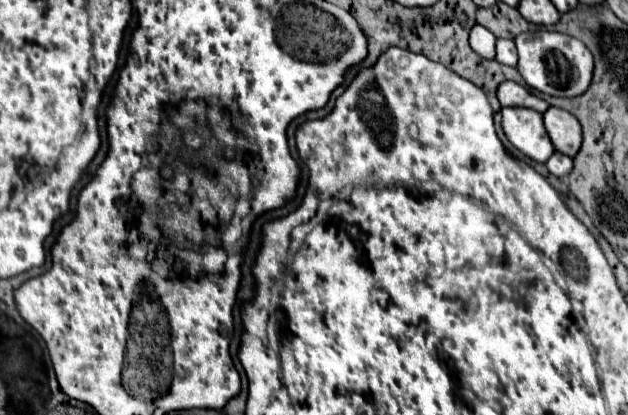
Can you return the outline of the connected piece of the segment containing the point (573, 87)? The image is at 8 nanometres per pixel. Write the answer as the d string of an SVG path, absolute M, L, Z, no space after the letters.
M540 30L540 32L520 34L514 42L520 54L516 68L530 88L560 98L576 98L584 94L584 90L588 90L594 74L594 62L592 62L592 52L578 38L560 32Z

